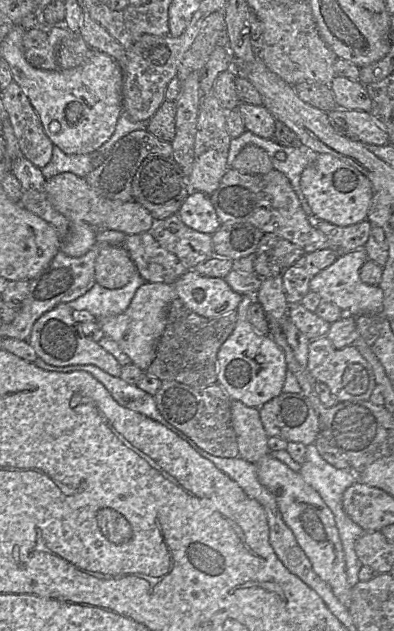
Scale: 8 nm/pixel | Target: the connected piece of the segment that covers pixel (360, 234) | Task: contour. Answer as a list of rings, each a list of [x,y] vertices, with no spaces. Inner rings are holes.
[[[309,215],[308,221],[327,238],[328,248],[335,251],[338,256],[364,248],[373,226],[367,219],[349,226],[337,226],[314,215]]]

